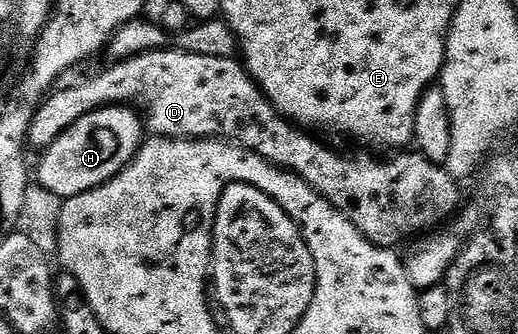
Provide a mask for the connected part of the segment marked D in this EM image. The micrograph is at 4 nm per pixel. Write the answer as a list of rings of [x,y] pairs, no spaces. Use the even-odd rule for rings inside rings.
[[[164,47],[164,48],[155,50],[154,53],[140,53],[139,56],[137,56],[137,57],[128,57],[126,59],[120,60],[118,63],[111,63],[111,64],[115,64],[115,65],[109,66],[108,69],[104,71],[104,73],[95,73],[95,74],[92,75],[92,77],[85,78],[84,81],[80,83],[80,85],[71,85],[71,86],[68,87],[68,89],[61,89],[57,93],[52,92],[50,94],[50,96],[48,96],[46,98],[46,100],[44,100],[42,102],[42,104],[40,104],[39,108],[35,110],[35,117],[31,121],[31,126],[29,127],[29,131],[27,132],[26,144],[28,146],[30,146],[30,148],[31,148],[31,145],[32,145],[33,148],[39,149],[38,151],[46,151],[46,150],[51,148],[51,144],[53,144],[53,142],[55,142],[57,140],[57,138],[60,135],[62,135],[62,133],[64,133],[64,131],[66,131],[66,129],[68,129],[68,127],[70,127],[73,123],[77,123],[77,119],[81,119],[85,115],[89,115],[93,110],[95,110],[95,109],[105,109],[105,108],[107,108],[108,105],[122,105],[122,106],[126,106],[128,103],[135,103],[135,102],[131,102],[131,101],[141,101],[143,104],[145,104],[144,107],[143,107],[144,110],[142,109],[142,112],[145,114],[145,129],[146,129],[146,132],[148,134],[150,134],[151,137],[172,137],[174,139],[174,141],[209,141],[209,140],[212,140],[212,139],[222,139],[222,140],[224,140],[224,141],[226,141],[228,143],[234,143],[236,145],[239,145],[239,146],[242,147],[242,149],[248,149],[249,151],[253,151],[261,159],[263,159],[263,160],[267,161],[268,163],[270,163],[270,165],[275,165],[279,169],[285,169],[285,170],[288,170],[288,171],[290,171],[292,173],[296,173],[297,175],[300,175],[301,173],[303,173],[303,169],[299,169],[299,165],[295,165],[295,161],[291,161],[291,137],[299,137],[299,134],[301,134],[303,129],[297,127],[296,130],[294,131],[294,133],[291,133],[291,130],[295,127],[295,125],[291,126],[291,128],[289,128],[289,129],[287,129],[287,127],[292,122],[288,121],[286,123],[286,125],[283,125],[284,121],[286,121],[287,118],[281,117],[279,115],[279,113],[274,109],[274,107],[272,107],[272,105],[269,104],[269,102],[267,101],[267,98],[263,96],[263,92],[259,89],[259,86],[255,84],[255,80],[252,79],[252,77],[247,73],[246,68],[244,68],[244,69],[235,69],[235,67],[238,64],[238,62],[239,61],[236,60],[235,57],[213,58],[213,57],[206,57],[205,55],[189,54],[189,53],[186,53],[185,51],[181,51],[179,49],[174,49],[172,47]]]

